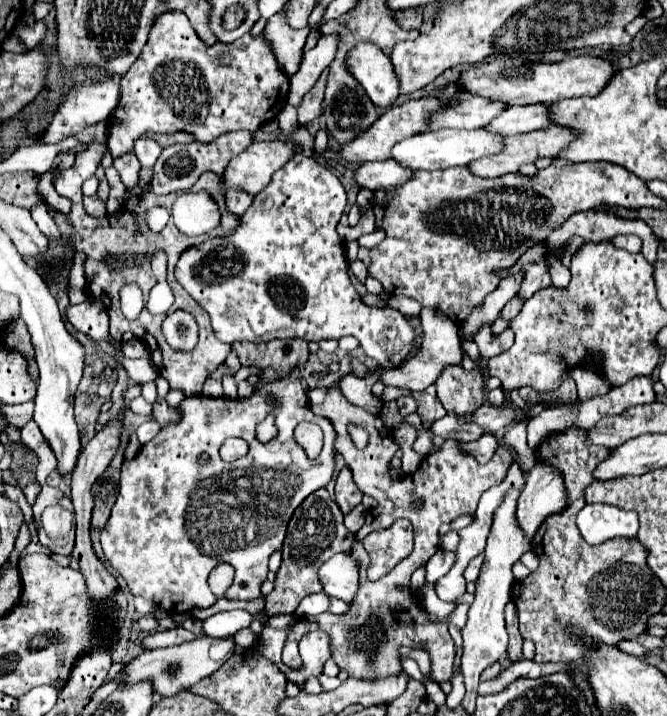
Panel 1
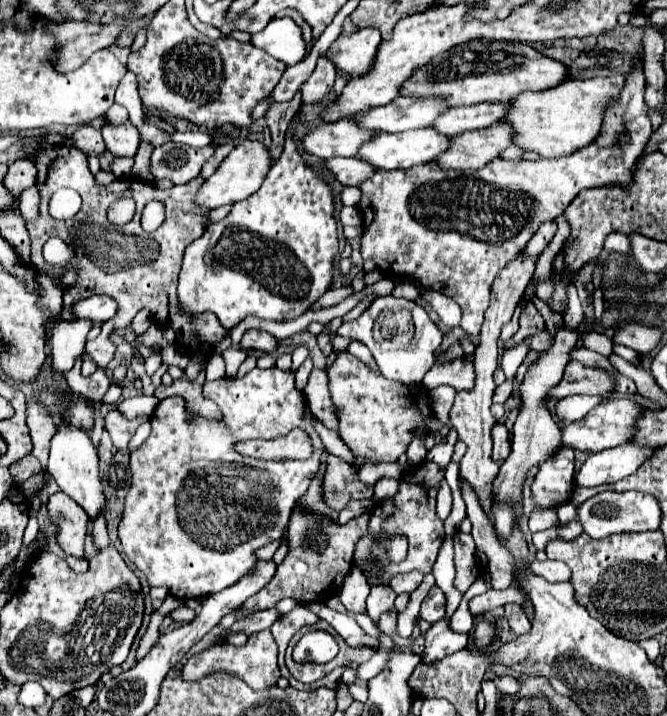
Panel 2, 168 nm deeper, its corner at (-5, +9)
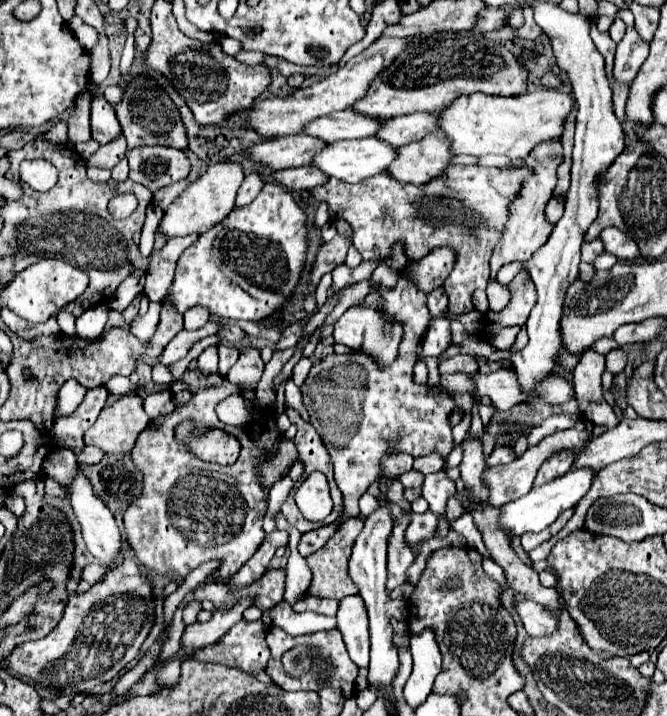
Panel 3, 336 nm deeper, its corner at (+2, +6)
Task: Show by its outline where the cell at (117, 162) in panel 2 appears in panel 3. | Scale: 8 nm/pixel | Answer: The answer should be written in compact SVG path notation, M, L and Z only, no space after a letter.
M121 135L119 139L103 145L95 155L87 159L89 167L101 167L101 169L113 169L121 159L125 159L125 137Z

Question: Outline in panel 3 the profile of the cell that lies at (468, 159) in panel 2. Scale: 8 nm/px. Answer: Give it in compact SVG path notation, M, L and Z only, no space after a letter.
M443 131L429 133L419 141L403 145L399 157L389 165L389 175L403 183L425 185L451 165L449 145L451 141L447 141Z

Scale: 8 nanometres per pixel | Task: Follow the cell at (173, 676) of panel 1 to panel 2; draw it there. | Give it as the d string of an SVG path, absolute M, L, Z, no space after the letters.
M270 608L270 610L262 610L258 614L250 614L250 618L244 618L242 622L236 622L230 630L246 632L250 636L250 634L260 632L264 628L270 628L278 618L280 618L280 612L276 608Z

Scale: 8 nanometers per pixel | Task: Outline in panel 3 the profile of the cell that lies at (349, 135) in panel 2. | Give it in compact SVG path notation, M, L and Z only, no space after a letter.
M303 133L285 135L251 147L249 157L255 159L259 165L281 171L287 167L311 165L311 157L315 157L315 153L323 149L323 145L325 141L319 141L319 137L303 137Z

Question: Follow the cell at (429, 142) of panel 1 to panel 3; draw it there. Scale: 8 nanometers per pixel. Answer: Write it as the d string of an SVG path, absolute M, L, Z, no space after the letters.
M367 137L367 139L355 139L355 141L349 139L349 141L337 141L327 145L321 153L317 153L313 165L325 171L329 177L337 177L349 183L359 183L379 173L385 173L387 165L391 165L395 157L397 157L395 145L387 145L387 141L379 141L377 137Z

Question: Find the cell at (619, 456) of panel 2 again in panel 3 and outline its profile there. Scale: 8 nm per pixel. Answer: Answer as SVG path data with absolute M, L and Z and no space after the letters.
M571 469L563 477L557 477L555 481L549 481L549 483L545 483L541 487L533 487L521 499L511 501L511 503L507 503L507 505L501 507L501 525L505 527L505 531L507 531L509 537L523 535L525 531L539 533L541 529L549 527L557 519L557 515L561 511L575 507L577 501L591 487L591 479L595 479L595 477L597 477L597 471L591 471L591 469Z

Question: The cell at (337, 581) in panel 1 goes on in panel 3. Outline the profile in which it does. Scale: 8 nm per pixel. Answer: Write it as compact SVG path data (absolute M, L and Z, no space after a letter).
M359 595L343 597L337 611L337 629L343 635L351 659L359 667L369 665L369 627L367 609Z

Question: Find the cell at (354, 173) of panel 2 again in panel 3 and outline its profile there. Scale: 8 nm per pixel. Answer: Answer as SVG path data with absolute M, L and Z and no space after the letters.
M303 165L303 167L291 167L275 173L275 179L285 185L287 189L311 189L315 185L327 183L327 175L319 173L313 165Z

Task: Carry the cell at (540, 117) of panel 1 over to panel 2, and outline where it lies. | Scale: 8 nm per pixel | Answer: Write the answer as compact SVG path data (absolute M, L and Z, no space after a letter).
M502 102L448 108L432 122L432 128L438 130L438 134L442 136L454 136L466 130L478 130L470 126L492 126L496 124L498 114L502 114Z

